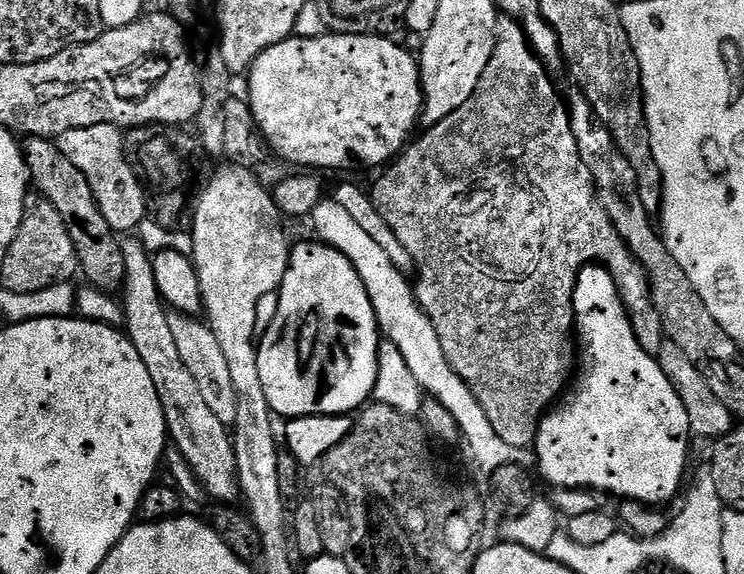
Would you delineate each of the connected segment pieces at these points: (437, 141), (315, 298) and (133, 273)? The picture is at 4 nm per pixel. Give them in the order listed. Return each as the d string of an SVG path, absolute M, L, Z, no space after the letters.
M502 16L496 31L494 54L478 82L478 90L474 90L474 94L470 94L470 98L462 106L458 106L458 110L454 110L450 118L438 122L430 130L425 131L423 133L425 136L420 141L419 139L415 141L416 152L405 150L391 161L379 173L381 176L377 178L376 185L370 188L374 206L380 211L382 218L386 218L390 230L398 234L398 240L402 242L402 246L410 250L415 275L420 275L420 281L415 281L414 284L416 301L420 303L420 309L428 315L430 322L438 330L438 338L442 342L446 360L464 379L466 386L474 394L474 398L478 398L482 410L486 410L486 416L490 418L490 424L494 426L494 430L498 430L498 438L502 438L506 446L526 449L531 449L535 445L541 420L569 387L574 376L574 369L578 364L578 344L574 339L576 315L572 313L572 299L576 289L576 280L580 277L580 271L583 268L595 262L612 273L616 288L624 303L624 309L627 310L632 323L634 334L642 350L646 350L646 354L658 357L666 343L664 323L662 318L658 318L658 310L654 306L646 270L642 262L634 258L626 242L622 242L618 230L614 230L606 210L600 205L596 183L590 178L590 170L582 167L580 162L576 139L569 124L567 105L563 99L558 100L556 95L550 94L550 82L547 75L549 76L548 70L529 47L519 21L512 17Z
M300 244L288 253L288 269L278 289L278 314L274 314L274 322L270 322L270 330L259 337L256 353L258 354L258 375L262 378L262 390L266 394L266 402L272 407L277 417L293 418L298 416L347 416L363 409L369 403L370 397L376 388L376 376L379 374L379 348L382 341L380 324L374 314L374 306L358 270L336 248L329 244Z
M140 238L125 239L122 247L126 262L126 278L122 289L123 331L146 365L146 371L154 382L154 390L158 390L171 443L192 467L192 473L200 481L201 489L216 499L213 501L235 501L232 499L240 496L240 480L236 477L236 446L230 435L229 425L218 422L218 417L214 410L210 410L198 382L194 382L190 370L186 370L178 355L178 345L174 342L174 333L170 331L169 309L154 278L153 253L145 248L144 241Z

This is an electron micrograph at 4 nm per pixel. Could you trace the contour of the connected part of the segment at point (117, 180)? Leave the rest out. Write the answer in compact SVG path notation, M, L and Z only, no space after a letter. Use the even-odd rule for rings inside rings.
M114 124L75 128L55 137L54 143L74 166L78 166L78 170L82 170L82 174L86 174L86 182L90 182L90 190L94 190L94 198L102 214L106 214L106 222L110 222L117 234L135 233L132 231L145 223L149 215L148 196L124 157L124 132L121 129Z

